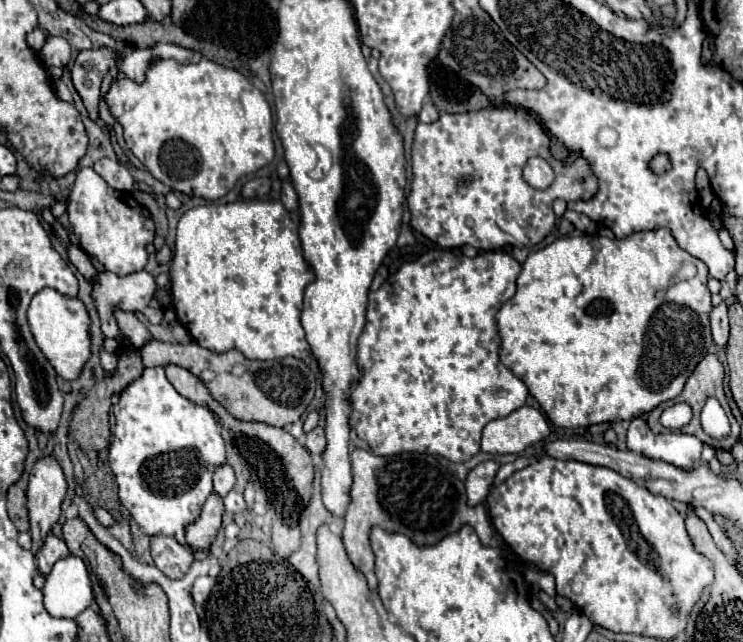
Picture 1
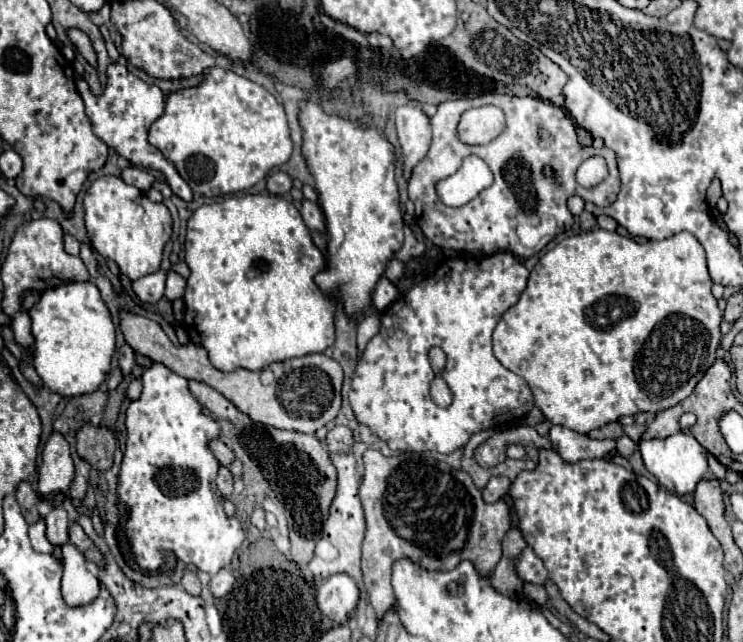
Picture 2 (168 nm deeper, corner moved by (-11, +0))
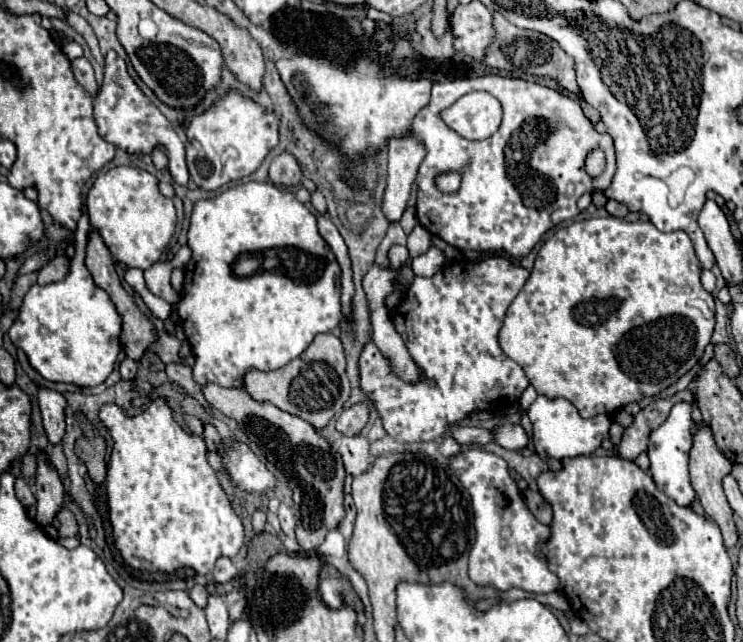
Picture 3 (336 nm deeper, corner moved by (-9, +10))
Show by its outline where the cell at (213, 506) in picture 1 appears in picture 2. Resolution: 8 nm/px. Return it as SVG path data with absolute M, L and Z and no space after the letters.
M219 465L219 473L217 473L217 487L219 487L219 491L223 493L223 497L225 497L225 499L227 499L227 497L231 497L231 493L233 493L233 477L231 477L229 467L225 467L225 465Z

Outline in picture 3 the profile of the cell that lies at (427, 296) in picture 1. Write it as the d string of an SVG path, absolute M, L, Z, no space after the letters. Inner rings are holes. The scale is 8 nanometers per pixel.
M489 255L477 263L467 259L455 259L443 265L433 277L415 277L405 299L393 311L393 325L397 333L401 333L413 361L421 365L421 381L409 385L409 381L401 381L389 369L389 361L385 355L373 345L369 339L359 357L359 387L373 401L379 417L383 419L385 431L399 443L413 441L433 441L443 437L443 433L465 419L473 411L493 411L497 407L513 403L521 397L521 393L529 387L529 379L523 373L521 365L509 359L497 341L497 333L501 329L505 311L509 303L515 299L519 289L525 285L529 271L511 261L507 255ZM433 379L435 387L429 387L427 381ZM511 393L511 399L507 397Z

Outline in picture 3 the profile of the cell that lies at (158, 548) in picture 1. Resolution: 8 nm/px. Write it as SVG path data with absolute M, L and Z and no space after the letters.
M193 585L193 589L189 591L189 595L191 595L191 599L193 599L199 607L205 607L205 605L207 605L209 593L207 593L207 589L205 589L203 585Z

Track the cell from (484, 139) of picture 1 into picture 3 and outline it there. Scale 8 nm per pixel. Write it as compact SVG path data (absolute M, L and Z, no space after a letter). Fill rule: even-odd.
M485 75L475 79L455 79L445 83L435 83L431 89L431 103L421 109L413 119L413 133L425 143L427 157L423 159L419 173L417 173L417 221L433 235L447 241L451 247L457 249L475 249L481 253L499 253L515 259L523 259L543 237L547 229L553 225L573 219L577 209L577 199L587 191L605 191L615 175L615 147L613 139L607 133L597 133L595 127L589 123L589 119L583 115L577 101L569 99L567 95L525 81L525 79L509 79L501 75ZM477 89L489 89L501 103L503 117L499 131L495 131L489 139L483 141L465 141L455 131L451 131L439 117L441 109L451 107L461 95L477 91ZM533 121L541 121L541 127L545 129L545 135L541 135L533 143ZM591 149L609 149L607 153L607 167L601 175L601 179L591 179L585 169L583 161L585 155ZM447 169L461 171L461 189L453 195L445 195L435 187L435 175Z

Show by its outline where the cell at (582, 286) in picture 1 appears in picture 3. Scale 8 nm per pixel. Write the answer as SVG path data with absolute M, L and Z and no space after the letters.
M603 217L603 219L585 219L571 223L569 227L559 229L553 237L549 237L535 259L533 271L519 291L519 295L513 299L505 313L505 321L499 329L499 345L503 353L517 361L525 375L529 377L531 385L537 389L539 395L545 395L549 399L567 399L573 403L579 411L581 417L589 419L595 417L597 413L607 413L613 415L619 411L619 407L625 407L629 403L641 401L643 397L653 397L673 385L679 377L683 377L687 371L691 371L695 365L701 363L703 349L711 341L713 327L715 327L715 299L709 291L703 289L701 285L701 265L697 259L697 253L693 249L693 241L689 241L689 235L685 231L673 231L673 233L659 233L653 223L627 223L617 217Z

